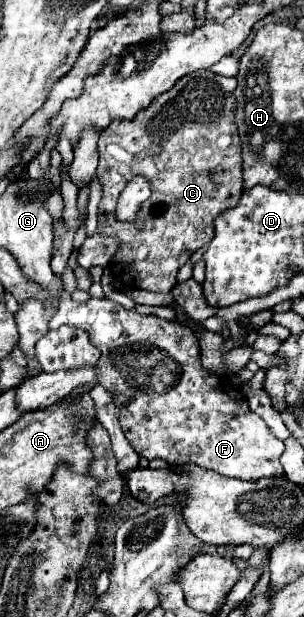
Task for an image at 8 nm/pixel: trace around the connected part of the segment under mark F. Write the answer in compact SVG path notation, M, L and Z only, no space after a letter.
M66 290L58 298L58 312L50 320L50 328L54 330L62 324L86 330L90 334L90 342L102 350L98 360L98 384L112 394L118 408L120 426L140 456L148 460L162 458L170 466L178 468L194 464L246 482L284 476L280 464L284 442L276 440L266 422L248 408L248 402L238 388L202 368L198 338L188 326L162 320L154 314L126 310L112 300L90 298L82 306L80 302L74 302Z

